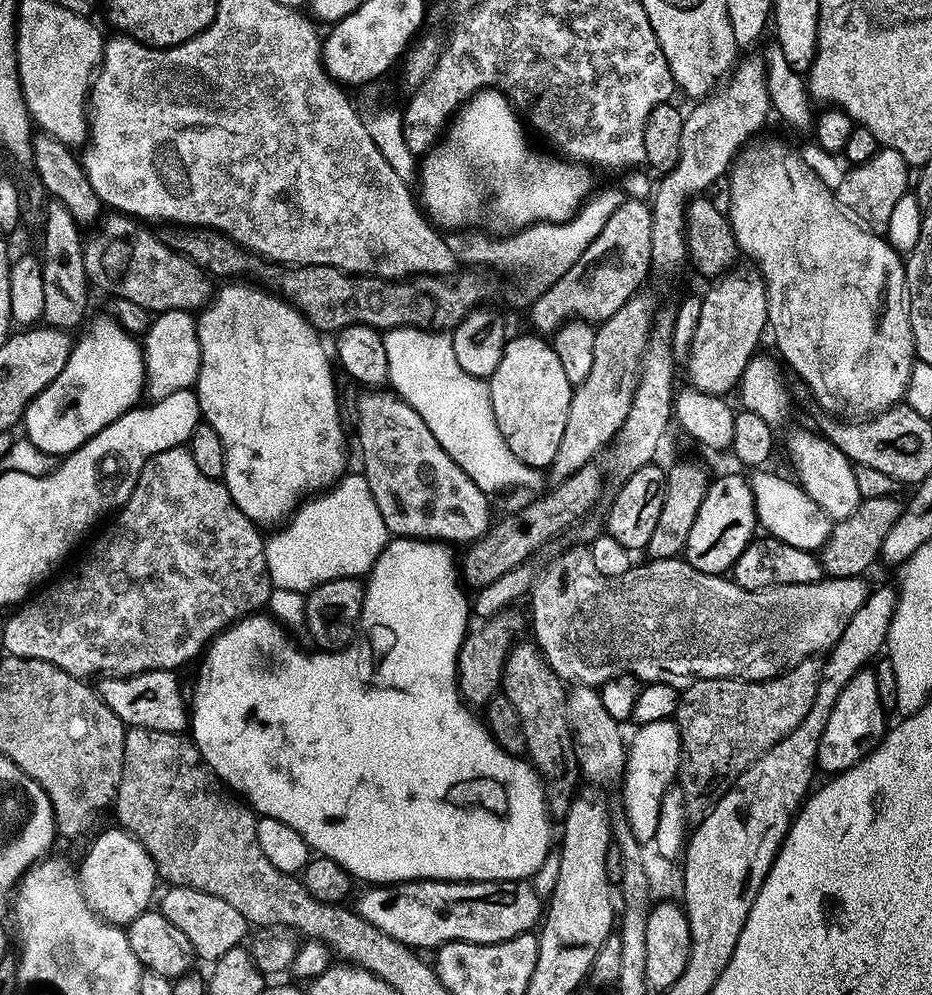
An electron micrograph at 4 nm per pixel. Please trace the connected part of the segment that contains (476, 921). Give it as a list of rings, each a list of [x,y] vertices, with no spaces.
[[[406,880],[403,884],[368,886],[365,889],[360,897],[355,897],[354,911],[357,915],[382,930],[382,934],[413,950],[435,950],[452,940],[471,944],[506,942],[533,931],[542,920],[542,898],[531,883],[519,880]]]

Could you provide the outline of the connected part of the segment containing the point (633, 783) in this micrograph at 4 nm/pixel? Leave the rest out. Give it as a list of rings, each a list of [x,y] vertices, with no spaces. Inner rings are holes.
[[[675,719],[642,724],[635,731],[627,745],[627,760],[622,777],[622,812],[627,817],[635,838],[644,846],[655,838],[663,795],[674,784],[680,770],[680,732],[676,728]]]

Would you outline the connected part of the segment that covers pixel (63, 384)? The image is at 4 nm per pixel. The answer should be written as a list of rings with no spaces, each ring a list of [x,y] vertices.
[[[115,319],[96,320],[73,343],[62,374],[29,402],[22,429],[38,451],[63,458],[133,407],[145,388],[141,341]]]

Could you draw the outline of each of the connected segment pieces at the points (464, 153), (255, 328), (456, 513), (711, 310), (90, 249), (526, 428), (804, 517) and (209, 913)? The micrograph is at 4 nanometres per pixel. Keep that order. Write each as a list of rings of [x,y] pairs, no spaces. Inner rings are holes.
[[[485,87],[472,95],[476,96],[469,95],[451,117],[450,127],[447,129],[448,137],[446,132],[442,143],[423,157],[418,172],[422,178],[424,175],[425,186],[448,188],[452,216],[464,224],[470,223],[475,218],[483,196],[488,196],[488,208],[492,211],[493,218],[502,227],[508,228],[504,230],[524,229],[536,223],[562,223],[576,215],[585,201],[593,195],[592,176],[588,173],[591,171],[582,163],[569,162],[555,155],[539,156],[538,153],[531,152],[528,149],[528,140],[524,137],[525,125],[505,93],[493,87]]]
[[[252,282],[225,284],[228,284],[225,288],[217,287],[215,289],[210,303],[199,313],[196,321],[197,340],[201,344],[201,368],[200,373],[197,374],[194,391],[200,403],[203,423],[214,426],[214,430],[218,430],[218,438],[222,438],[222,446],[226,454],[222,482],[228,487],[230,498],[234,498],[238,510],[242,510],[242,514],[246,514],[246,518],[253,524],[265,526],[264,524],[277,523],[276,525],[279,525],[285,518],[291,517],[301,501],[331,488],[341,476],[345,475],[344,428],[340,425],[340,408],[336,405],[336,388],[332,385],[334,364],[330,359],[329,349],[327,352],[320,345],[321,333],[317,332],[305,316],[294,305],[289,304],[283,296],[271,290],[265,290]]]
[[[364,390],[356,400],[356,436],[360,439],[360,460],[364,463],[362,475],[370,486],[370,494],[374,494],[374,502],[378,502],[378,511],[382,513],[382,522],[386,522],[389,533],[396,538],[411,538],[414,540],[434,540],[437,542],[453,542],[457,540],[460,546],[467,546],[474,540],[480,539],[490,528],[488,520],[489,493],[483,492],[467,477],[465,470],[462,470],[450,454],[438,444],[438,439],[430,432],[429,426],[422,420],[421,414],[408,405],[400,396],[392,390]]]
[[[747,267],[725,272],[713,283],[716,285],[708,293],[703,293],[697,329],[686,355],[687,383],[699,392],[724,396],[731,388],[733,391],[746,366],[757,355],[760,335],[763,332],[765,335],[768,328],[768,299],[764,280],[755,267]]]
[[[127,214],[108,215],[99,221],[97,232],[83,241],[85,272],[89,281],[105,284],[110,291],[117,292],[115,295],[119,299],[134,302],[152,314],[175,308],[200,310],[209,303],[214,284],[205,269],[170,247],[161,237],[159,240],[148,229],[151,227]]]
[[[514,335],[507,341],[497,368],[487,381],[498,429],[522,462],[547,469],[566,428],[574,385],[567,378],[553,345],[543,335]]]
[[[756,470],[751,473],[750,483],[754,496],[754,506],[756,507],[756,519],[761,529],[765,528],[767,535],[774,540],[781,540],[790,546],[798,546],[807,552],[816,552],[821,549],[829,535],[832,533],[833,521],[828,519],[827,514],[802,491],[795,479],[784,476],[775,476],[769,470]]]
[[[175,886],[169,887],[167,891],[164,897],[159,897],[161,900],[160,904],[158,900],[158,911],[166,918],[170,918],[170,922],[174,922],[174,926],[178,926],[178,930],[182,930],[186,938],[190,938],[190,946],[201,961],[216,961],[219,956],[226,954],[226,950],[237,947],[243,941],[240,939],[250,931],[248,920],[242,918],[242,914],[238,914],[238,910],[230,906],[230,902],[214,898],[214,894]]]

